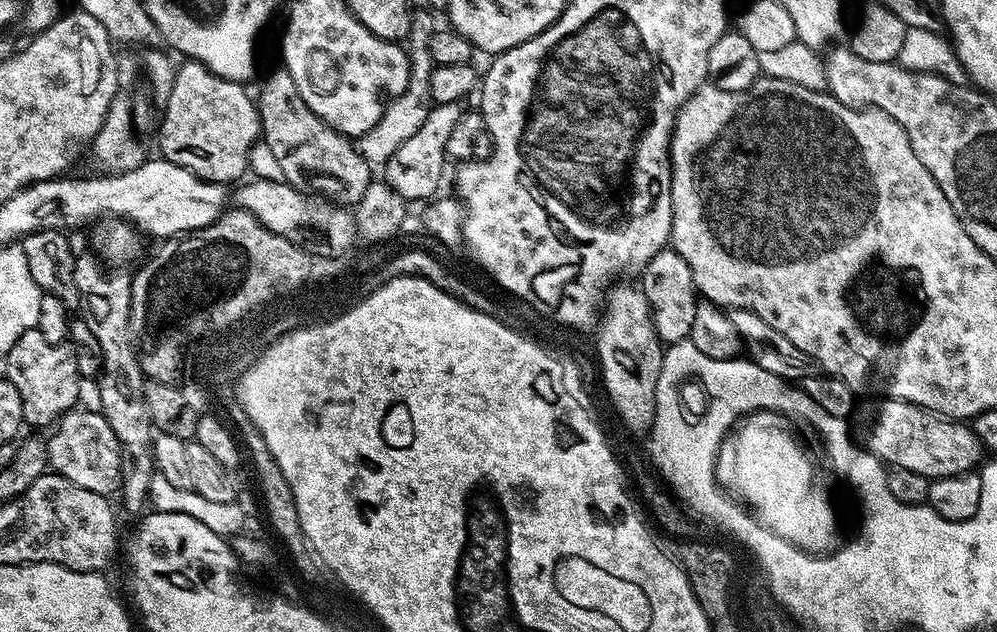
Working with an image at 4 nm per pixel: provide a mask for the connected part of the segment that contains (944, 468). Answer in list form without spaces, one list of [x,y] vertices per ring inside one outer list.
[[[884,398],[877,404],[880,405],[868,428],[866,447],[885,465],[914,470],[914,474],[935,478],[971,472],[981,463],[980,439],[967,423],[937,416],[935,412],[928,412],[901,400]]]

